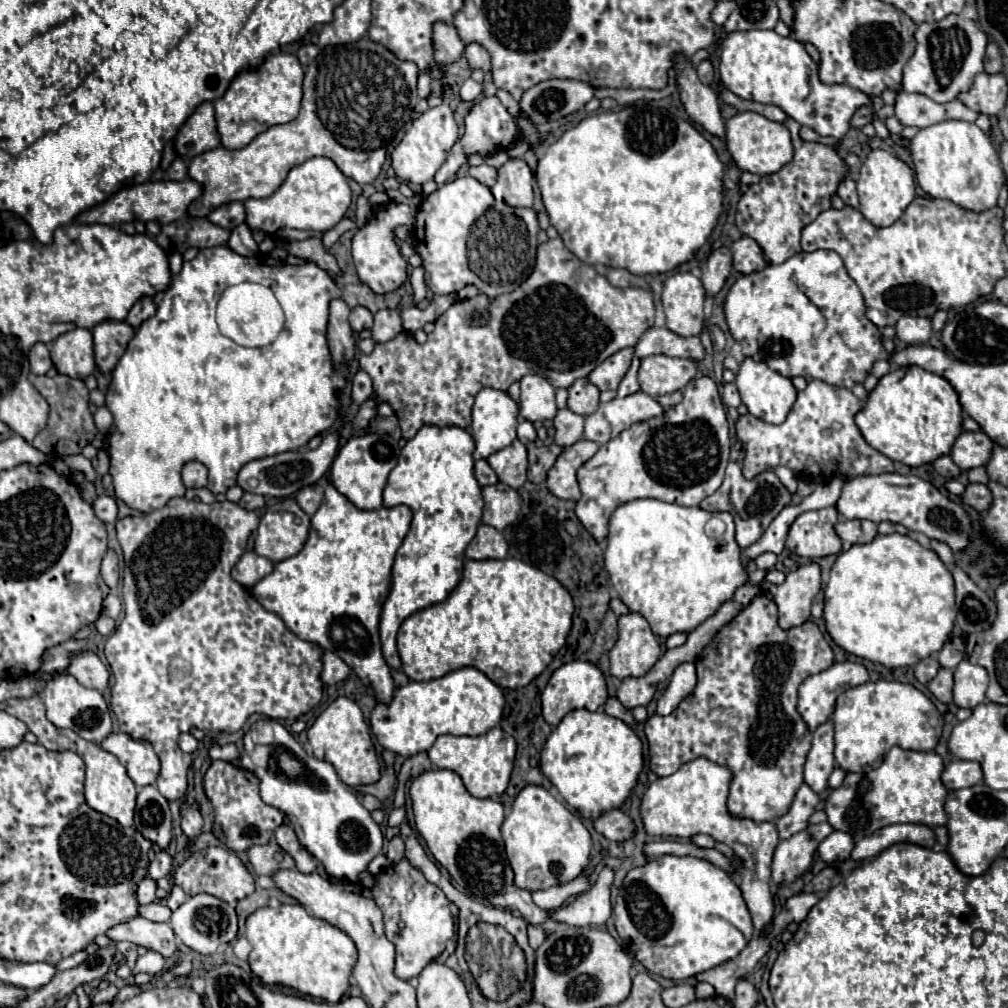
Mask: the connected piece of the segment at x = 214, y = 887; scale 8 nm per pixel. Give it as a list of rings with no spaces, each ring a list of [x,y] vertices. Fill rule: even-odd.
[[[222,846],[194,852],[182,866],[178,866],[174,870],[172,880],[188,896],[196,896],[196,894],[206,892],[206,894],[212,894],[212,896],[216,896],[216,898],[220,898],[232,906],[236,906],[238,900],[242,900],[254,892],[254,878],[250,876],[246,866],[240,862],[240,858],[232,850],[226,850]]]

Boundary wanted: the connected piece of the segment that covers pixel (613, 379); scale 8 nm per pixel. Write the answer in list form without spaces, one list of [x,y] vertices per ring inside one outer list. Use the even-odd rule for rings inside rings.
[[[624,348],[616,354],[612,354],[608,360],[604,360],[600,366],[596,366],[588,380],[598,386],[600,390],[616,390],[622,376],[626,374],[628,366],[630,366],[630,360],[632,360],[632,354],[634,350],[632,348]]]

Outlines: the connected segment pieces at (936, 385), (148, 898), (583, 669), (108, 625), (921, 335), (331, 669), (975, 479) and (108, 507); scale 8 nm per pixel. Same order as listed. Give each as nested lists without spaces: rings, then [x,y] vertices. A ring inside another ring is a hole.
[[[902,366],[878,380],[864,408],[856,414],[856,424],[866,442],[890,460],[922,466],[950,454],[954,440],[962,432],[962,408],[956,390],[946,378],[920,366]]]
[[[144,878],[144,880],[138,884],[136,898],[138,898],[140,904],[150,904],[150,902],[154,902],[154,892],[156,892],[156,882],[150,880],[150,878]]]
[[[574,660],[564,666],[560,666],[552,678],[548,680],[544,692],[542,692],[542,716],[548,724],[556,726],[560,720],[576,708],[586,708],[590,712],[596,712],[606,700],[608,700],[608,690],[606,690],[606,680],[604,674],[600,672],[598,666],[586,662],[586,660]]]
[[[102,614],[102,616],[96,620],[96,624],[94,624],[94,626],[96,626],[96,630],[98,630],[102,636],[108,636],[108,634],[114,630],[116,620],[112,620],[110,616],[104,616],[104,614]]]
[[[902,316],[896,322],[896,336],[908,344],[908,346],[918,346],[928,342],[930,334],[932,334],[932,326],[930,326],[930,318],[912,318],[912,316]]]
[[[326,650],[322,654],[322,664],[324,664],[324,668],[322,668],[322,680],[324,680],[324,684],[338,684],[338,682],[346,680],[348,674],[350,674],[348,664],[344,660],[340,660],[334,652]]]
[[[984,466],[970,469],[967,472],[968,481],[970,483],[988,484],[989,478]]]
[[[98,496],[92,504],[94,514],[102,520],[102,522],[116,522],[116,500],[110,496]]]

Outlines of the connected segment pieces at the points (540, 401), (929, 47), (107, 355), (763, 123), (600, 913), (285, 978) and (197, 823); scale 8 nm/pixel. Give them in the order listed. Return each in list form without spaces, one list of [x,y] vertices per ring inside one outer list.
[[[528,374],[520,380],[520,416],[524,420],[552,420],[556,416],[556,410],[554,388],[546,378]]]
[[[956,14],[946,16],[940,22],[924,22],[916,30],[916,52],[904,66],[904,92],[918,92],[934,102],[952,102],[958,94],[968,92],[974,84],[974,76],[984,70],[982,60],[986,52],[988,38],[974,20],[964,20]]]
[[[104,322],[92,328],[94,334],[94,354],[96,354],[96,368],[100,374],[110,376],[116,360],[124,354],[124,348],[128,348],[128,342],[134,338],[134,328],[124,322]]]
[[[738,112],[726,122],[726,146],[740,170],[760,176],[774,174],[792,160],[792,142],[788,128],[756,112]]]
[[[604,866],[588,892],[552,912],[554,922],[564,922],[568,926],[602,926],[612,914],[610,906],[610,886],[614,882],[614,870]]]
[[[282,904],[278,910],[272,910],[268,906],[258,908],[246,920],[246,938],[252,944],[252,952],[248,958],[250,968],[264,984],[290,986],[302,994],[308,994],[312,998],[320,998],[326,1002],[338,1002],[346,994],[350,986],[350,974],[358,958],[354,942],[348,938],[348,934],[328,924],[326,920],[310,916],[300,904]]]
[[[188,802],[180,806],[180,826],[188,838],[196,838],[202,832],[202,816],[198,808],[192,808]]]

